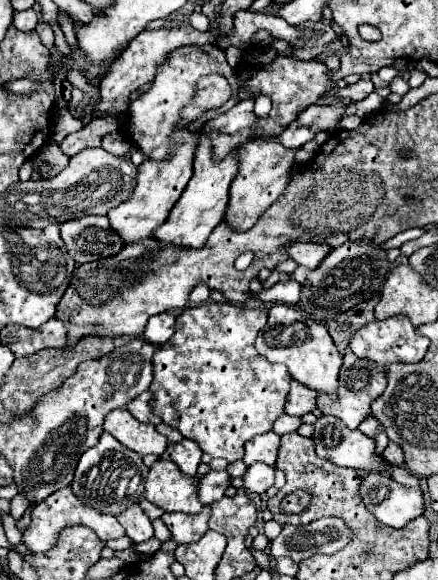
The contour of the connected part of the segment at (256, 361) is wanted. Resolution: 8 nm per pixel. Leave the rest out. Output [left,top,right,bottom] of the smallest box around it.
[150,302,292,462]

